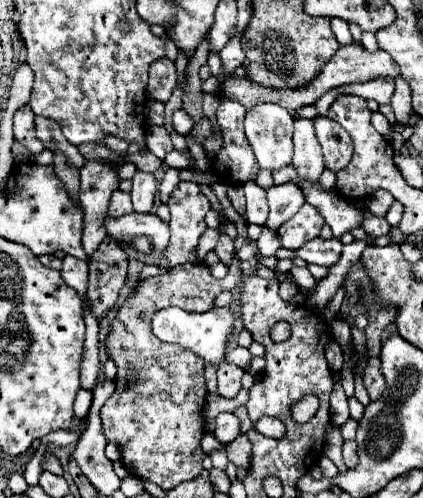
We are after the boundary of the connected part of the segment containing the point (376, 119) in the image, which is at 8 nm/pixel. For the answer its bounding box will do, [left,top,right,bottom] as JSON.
[372,111,392,137]

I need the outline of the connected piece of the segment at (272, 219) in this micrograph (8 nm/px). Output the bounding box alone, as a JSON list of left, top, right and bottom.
[266,183,306,229]

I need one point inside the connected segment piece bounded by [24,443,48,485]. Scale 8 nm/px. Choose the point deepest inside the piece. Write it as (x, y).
(34, 468)

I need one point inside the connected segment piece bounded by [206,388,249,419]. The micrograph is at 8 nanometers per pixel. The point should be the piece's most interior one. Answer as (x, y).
(216, 404)

